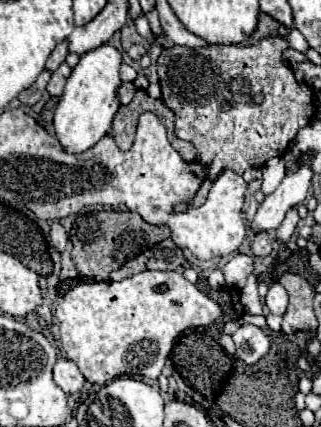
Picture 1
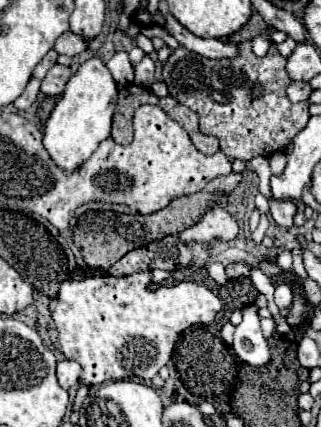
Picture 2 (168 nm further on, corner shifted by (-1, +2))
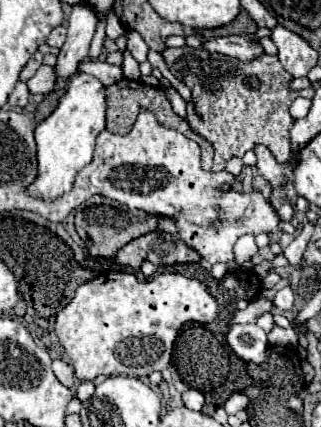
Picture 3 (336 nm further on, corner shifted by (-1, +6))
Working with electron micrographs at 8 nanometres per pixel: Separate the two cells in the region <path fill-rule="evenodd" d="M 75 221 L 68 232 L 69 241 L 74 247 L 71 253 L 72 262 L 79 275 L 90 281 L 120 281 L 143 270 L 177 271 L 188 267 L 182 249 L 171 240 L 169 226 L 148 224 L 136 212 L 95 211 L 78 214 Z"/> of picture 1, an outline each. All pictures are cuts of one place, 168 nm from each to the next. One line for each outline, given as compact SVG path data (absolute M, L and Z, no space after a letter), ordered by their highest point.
M95 211L78 214L75 221L68 232L69 241L74 247L71 253L72 262L79 275L90 281L108 281L110 272L171 237L169 226L148 224L136 212Z
M171 237L144 250L132 260L110 272L109 280L120 281L124 278L143 272L143 270L177 271L188 267L182 249L171 240Z

